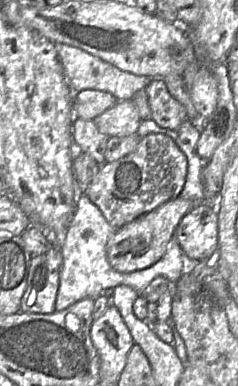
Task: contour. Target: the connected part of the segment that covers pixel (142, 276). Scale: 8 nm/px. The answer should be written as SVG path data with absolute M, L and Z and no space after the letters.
M74 179L75 215L63 235L50 235L51 243L55 243L62 253L62 265L59 274L59 288L57 292L55 309L61 311L74 303L84 299L95 299L107 288L118 285L127 285L141 293L157 276L163 276L176 284L176 281L186 271L191 271L195 276L207 276L217 273L213 261L188 262L178 243L174 232L163 257L152 266L132 272L118 272L114 270L107 258L106 247L116 228L111 226L102 211L88 196L83 193L77 180Z

